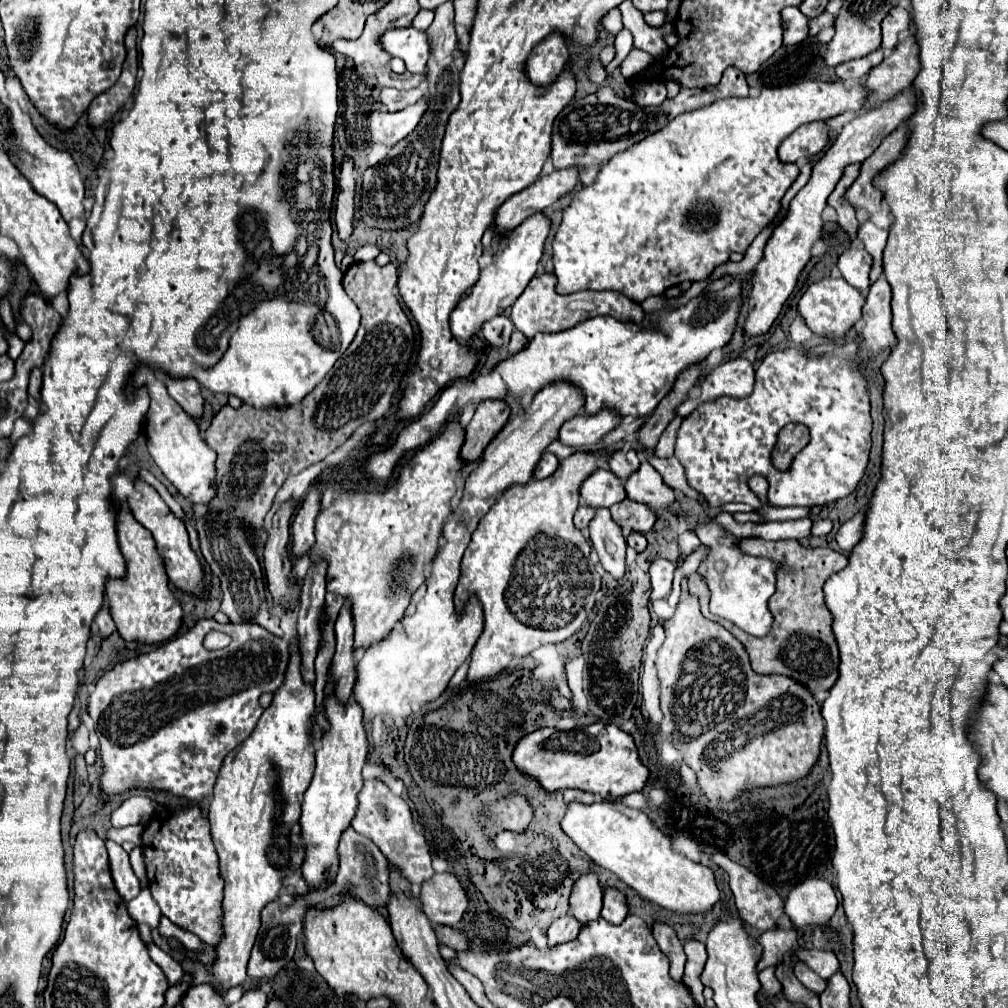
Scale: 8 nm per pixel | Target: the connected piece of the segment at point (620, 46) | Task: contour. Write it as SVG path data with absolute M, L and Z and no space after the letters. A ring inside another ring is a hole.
M621 30L615 38L614 46L616 49L616 57L613 62L607 66L607 72L613 74L613 70L618 68L621 62L626 58L633 48L633 36L629 30Z

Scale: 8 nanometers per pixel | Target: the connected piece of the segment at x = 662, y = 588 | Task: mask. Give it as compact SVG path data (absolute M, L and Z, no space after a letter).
M657 558L657 560L651 562L649 574L651 574L651 584L653 584L653 592L651 592L653 602L669 596L673 572L675 572L675 562L669 562L669 560L663 560L663 558Z

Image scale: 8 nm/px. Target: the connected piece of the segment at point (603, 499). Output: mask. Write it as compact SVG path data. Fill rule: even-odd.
M599 468L581 484L581 498L593 508L609 508L625 498L625 488L611 470Z

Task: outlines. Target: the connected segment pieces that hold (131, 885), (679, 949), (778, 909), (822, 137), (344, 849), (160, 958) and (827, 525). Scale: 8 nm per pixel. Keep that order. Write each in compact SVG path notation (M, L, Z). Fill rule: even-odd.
M107 840L105 842L107 852L109 852L109 862L111 862L111 872L113 872L113 880L115 880L115 888L119 890L121 898L125 902L133 900L141 890L139 890L139 878L135 876L131 862L129 862L129 854L115 842Z
M655 920L653 926L653 936L661 948L661 952L669 958L671 962L671 976L675 976L677 982L681 982L683 978L683 966L685 966L685 952L683 952L683 944L679 942L679 938L675 936L673 928L669 928L665 922Z
M719 854L719 856L713 856L713 860L729 874L729 886L733 890L733 896L735 896L735 906L739 908L741 912L741 918L745 924L757 928L757 930L779 930L779 928L793 928L791 920L785 916L783 912L783 900L779 898L779 894L769 886L765 884L761 878L757 878L753 872L749 872L745 866L741 864L735 864L733 860L729 860L727 856Z
M811 122L807 126L799 126L779 144L779 160L803 162L817 156L827 144L829 140L827 140L825 122Z
M351 826L343 832L341 840L339 840L339 874L337 880L333 884L335 888L329 888L327 892L317 892L315 896L309 894L309 904L317 904L319 900L325 902L327 906L331 906L337 898L337 892L341 892L343 888L349 888L349 892L357 898L361 898L365 904L369 904L375 910L383 910L387 906L387 898L389 898L389 872L387 872L387 858L379 852L379 848L367 840L365 836L357 834Z
M149 944L147 948L149 948L151 958L163 968L163 972L165 972L169 984L177 984L177 982L183 978L183 970L181 970L181 966L179 966L169 954L165 954L157 944Z
M817 519L813 521L811 535L812 536L825 536L829 534L833 528L833 522L829 519Z

